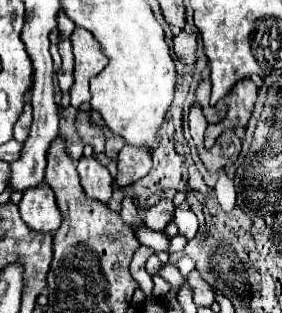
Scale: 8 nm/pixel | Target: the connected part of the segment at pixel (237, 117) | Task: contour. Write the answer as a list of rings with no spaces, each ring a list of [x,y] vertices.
[[[241,80],[241,84],[235,84],[235,90],[231,90],[231,96],[229,96],[227,118],[219,124],[207,126],[207,132],[205,132],[207,148],[211,148],[215,144],[215,140],[219,138],[221,132],[225,132],[229,128],[237,128],[237,126],[245,128],[253,114],[255,100],[257,100],[257,86],[253,80]]]

